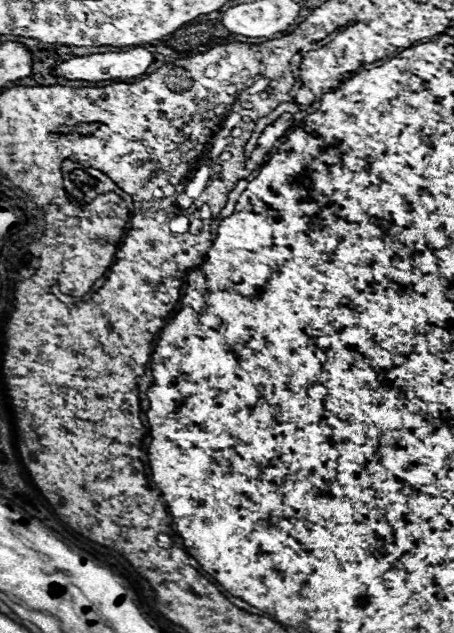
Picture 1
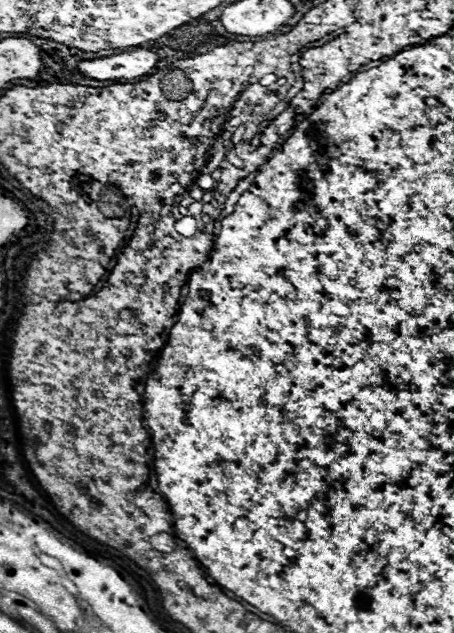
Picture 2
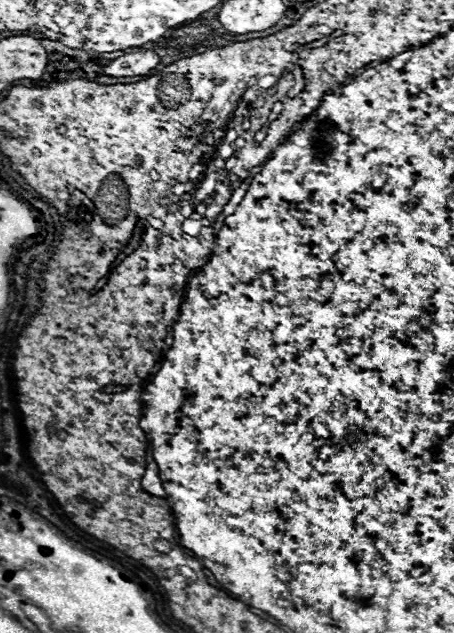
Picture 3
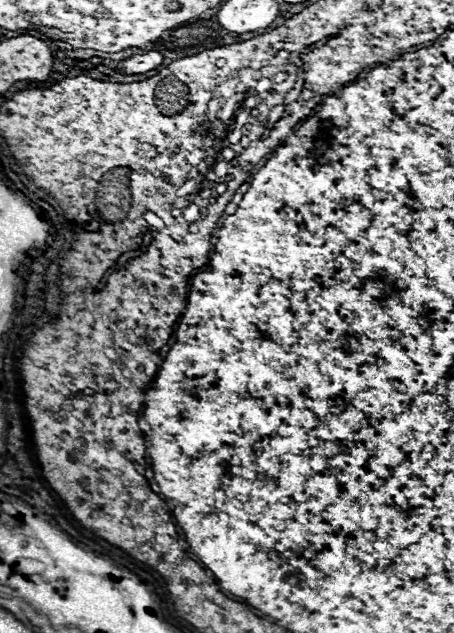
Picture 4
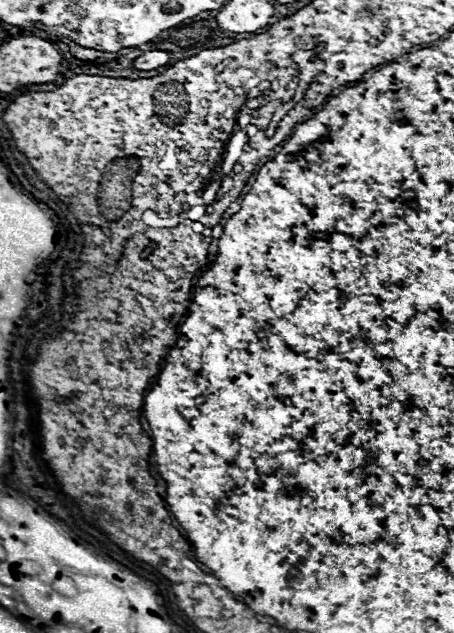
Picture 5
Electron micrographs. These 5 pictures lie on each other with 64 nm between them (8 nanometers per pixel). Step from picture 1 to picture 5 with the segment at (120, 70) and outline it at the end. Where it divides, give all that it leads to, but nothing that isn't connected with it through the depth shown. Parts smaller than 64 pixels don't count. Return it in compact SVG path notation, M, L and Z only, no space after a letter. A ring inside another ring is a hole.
M150 50L134 60L134 68L136 70L156 70L158 66L166 66L168 62L170 62L170 52Z

